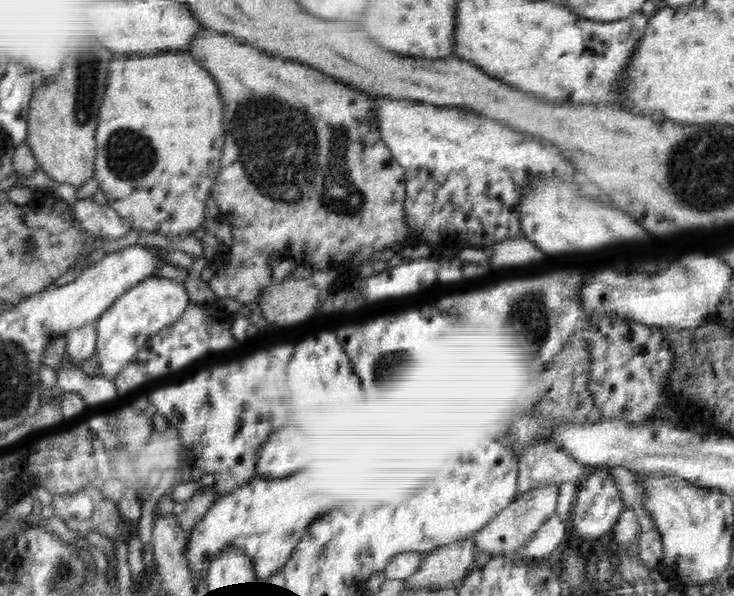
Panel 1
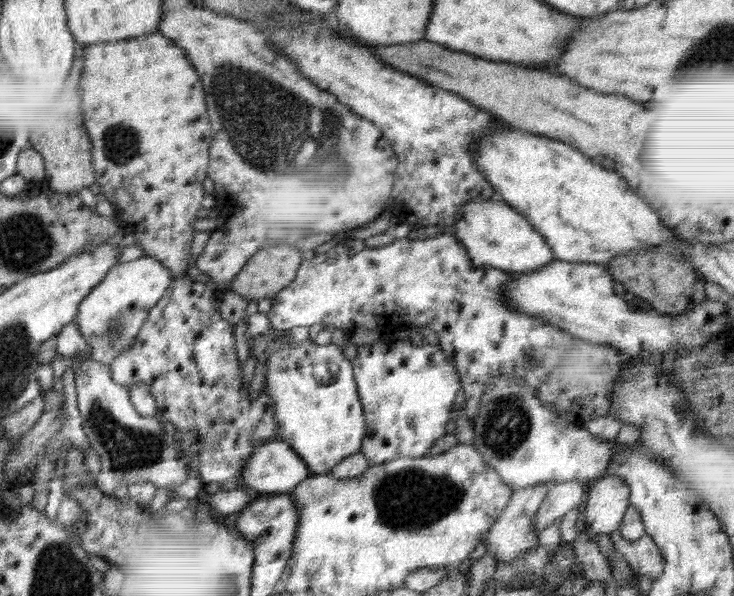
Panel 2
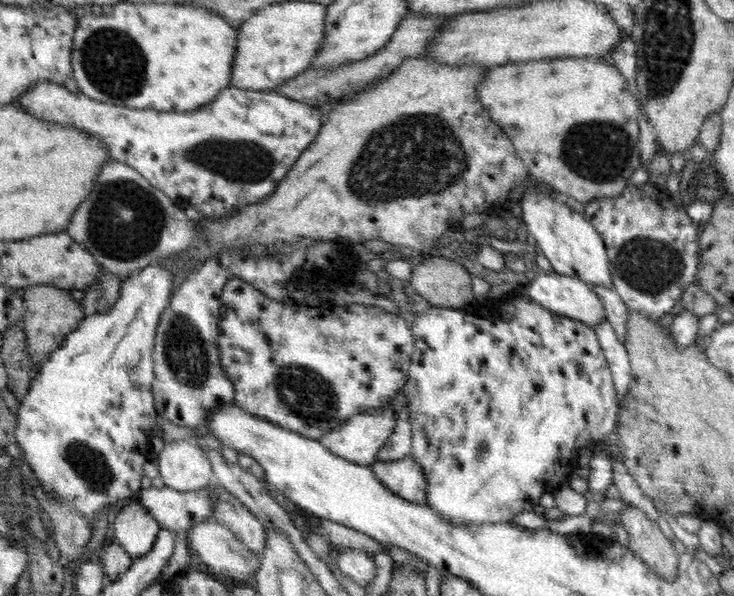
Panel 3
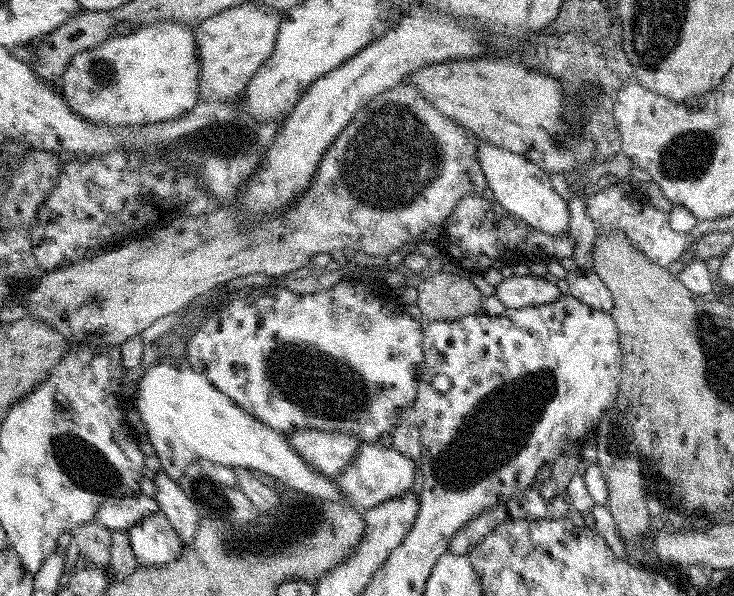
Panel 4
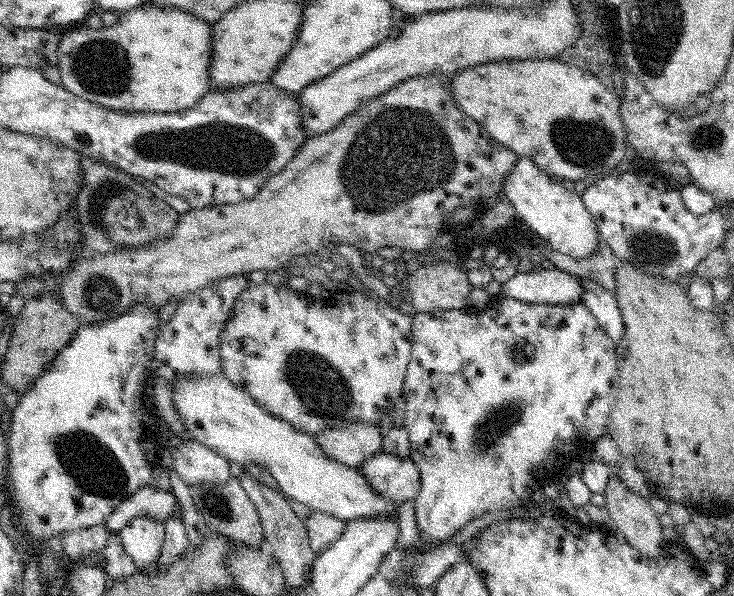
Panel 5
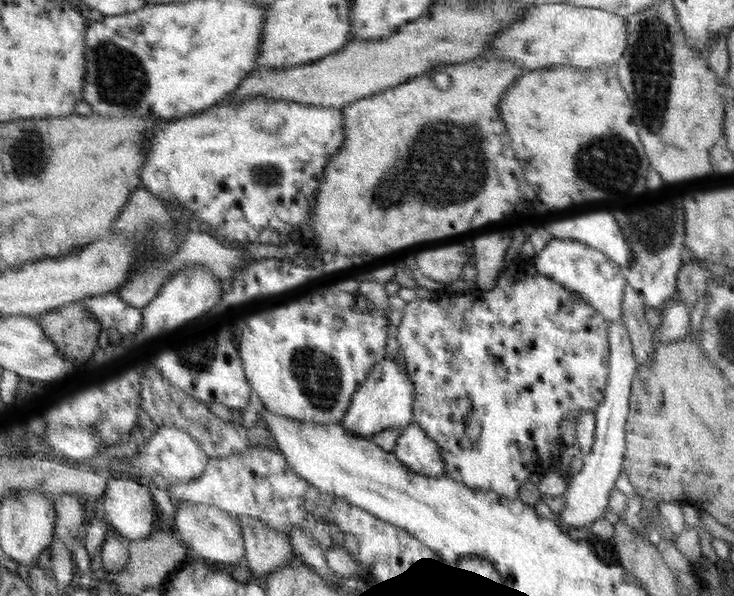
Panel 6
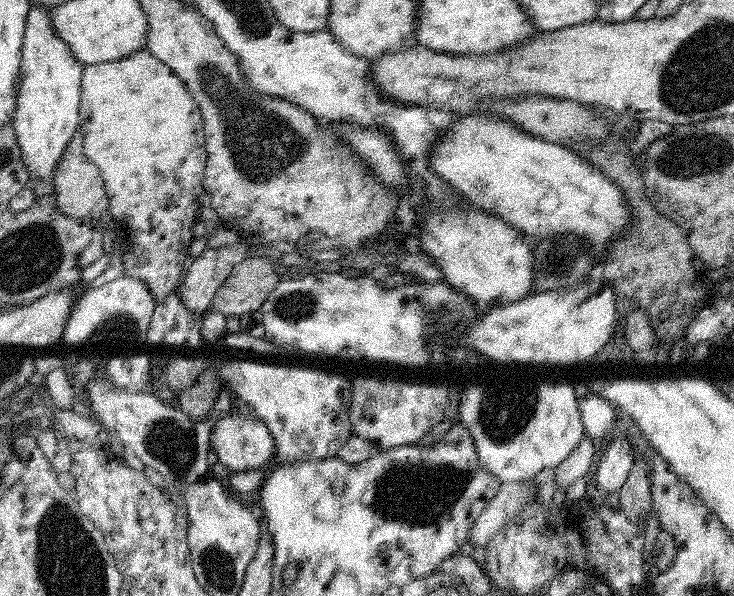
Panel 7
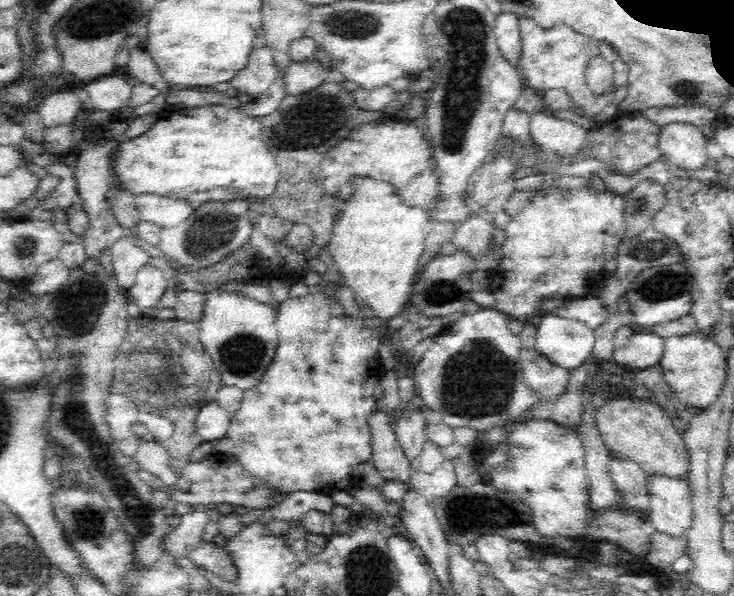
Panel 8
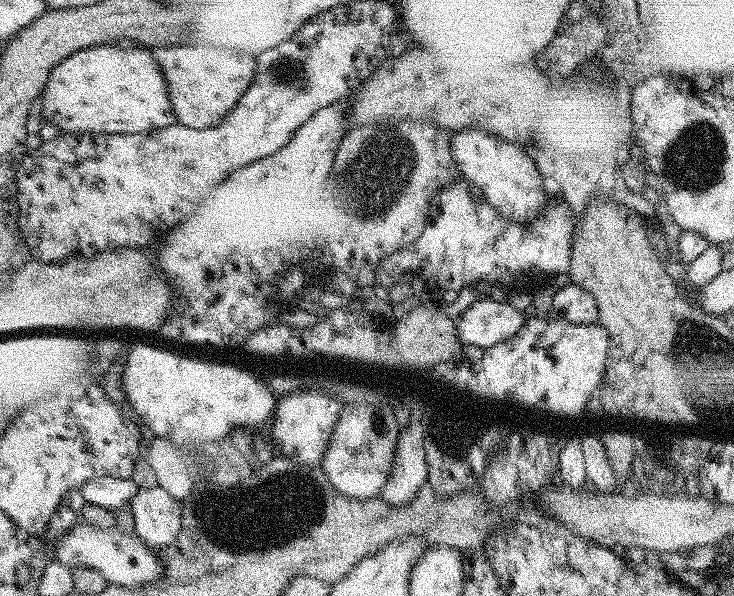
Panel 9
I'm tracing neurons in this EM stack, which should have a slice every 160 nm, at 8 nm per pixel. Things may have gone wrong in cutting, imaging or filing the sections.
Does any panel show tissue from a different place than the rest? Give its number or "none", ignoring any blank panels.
8

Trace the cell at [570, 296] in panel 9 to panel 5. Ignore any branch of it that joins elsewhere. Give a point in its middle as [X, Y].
[601, 303]

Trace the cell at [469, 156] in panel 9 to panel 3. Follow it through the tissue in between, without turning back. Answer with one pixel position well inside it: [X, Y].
[571, 246]

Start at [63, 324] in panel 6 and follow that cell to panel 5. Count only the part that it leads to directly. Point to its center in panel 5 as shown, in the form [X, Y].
[45, 328]

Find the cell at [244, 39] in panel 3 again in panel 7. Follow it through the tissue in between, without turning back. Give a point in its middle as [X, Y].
[373, 12]

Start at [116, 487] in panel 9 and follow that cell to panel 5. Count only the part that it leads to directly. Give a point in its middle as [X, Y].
[162, 505]

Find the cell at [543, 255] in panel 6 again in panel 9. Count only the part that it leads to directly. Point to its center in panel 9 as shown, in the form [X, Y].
[487, 324]

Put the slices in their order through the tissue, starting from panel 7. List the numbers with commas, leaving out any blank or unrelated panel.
7, 2, 1, 6, 3, 5, 4, 9

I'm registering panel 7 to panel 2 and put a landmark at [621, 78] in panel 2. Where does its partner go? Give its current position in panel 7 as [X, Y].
[626, 92]

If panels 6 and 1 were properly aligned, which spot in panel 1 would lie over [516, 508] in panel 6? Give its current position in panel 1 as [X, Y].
[208, 508]

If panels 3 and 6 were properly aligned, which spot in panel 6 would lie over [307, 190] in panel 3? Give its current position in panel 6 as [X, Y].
[321, 203]

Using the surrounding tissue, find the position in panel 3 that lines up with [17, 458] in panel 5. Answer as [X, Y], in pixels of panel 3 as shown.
[18, 459]

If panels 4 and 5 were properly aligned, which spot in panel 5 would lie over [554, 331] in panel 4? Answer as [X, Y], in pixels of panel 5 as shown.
[546, 332]

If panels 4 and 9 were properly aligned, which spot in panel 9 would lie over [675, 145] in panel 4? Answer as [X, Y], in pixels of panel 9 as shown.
[688, 141]

